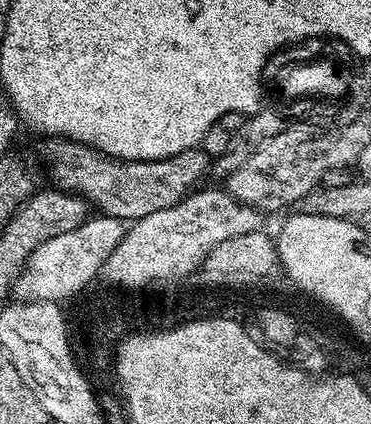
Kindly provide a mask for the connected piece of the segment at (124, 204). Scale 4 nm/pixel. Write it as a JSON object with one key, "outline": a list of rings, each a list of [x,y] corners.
{"outline":[[[53,140],[50,143],[49,155],[45,158],[49,178],[53,181],[50,183],[56,189],[79,195],[104,217],[120,218],[126,224],[151,216],[151,212],[163,212],[163,208],[177,206],[204,183],[201,181],[211,170],[209,155],[200,148],[163,160],[128,162],[122,158],[109,158],[81,142]]]}

